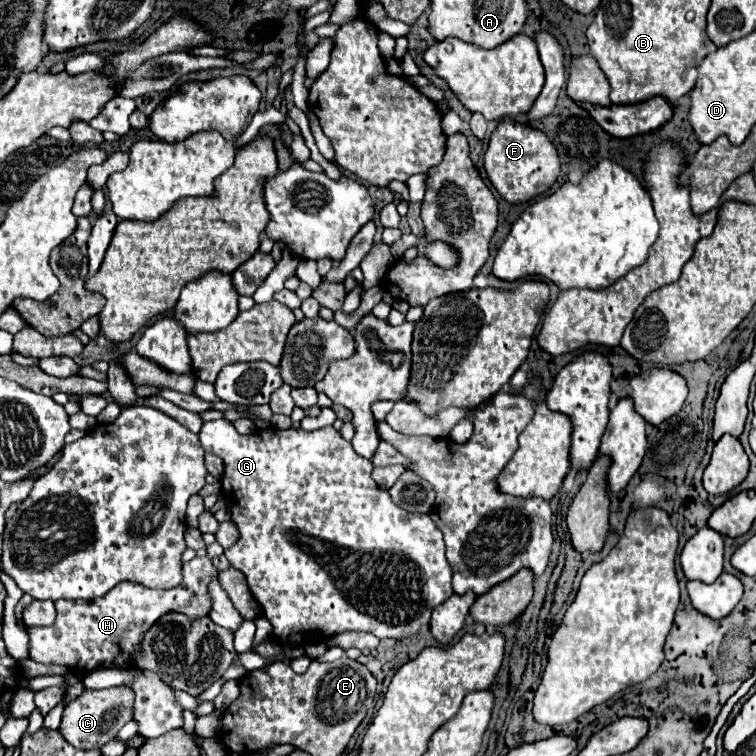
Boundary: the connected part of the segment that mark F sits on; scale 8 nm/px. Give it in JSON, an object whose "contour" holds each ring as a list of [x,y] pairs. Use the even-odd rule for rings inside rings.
{"contour":[[[503,119],[491,135],[489,147],[485,151],[485,171],[497,193],[509,203],[525,203],[537,195],[547,193],[547,189],[559,177],[559,155],[555,145],[541,135],[539,129],[515,123],[513,119]]]}

